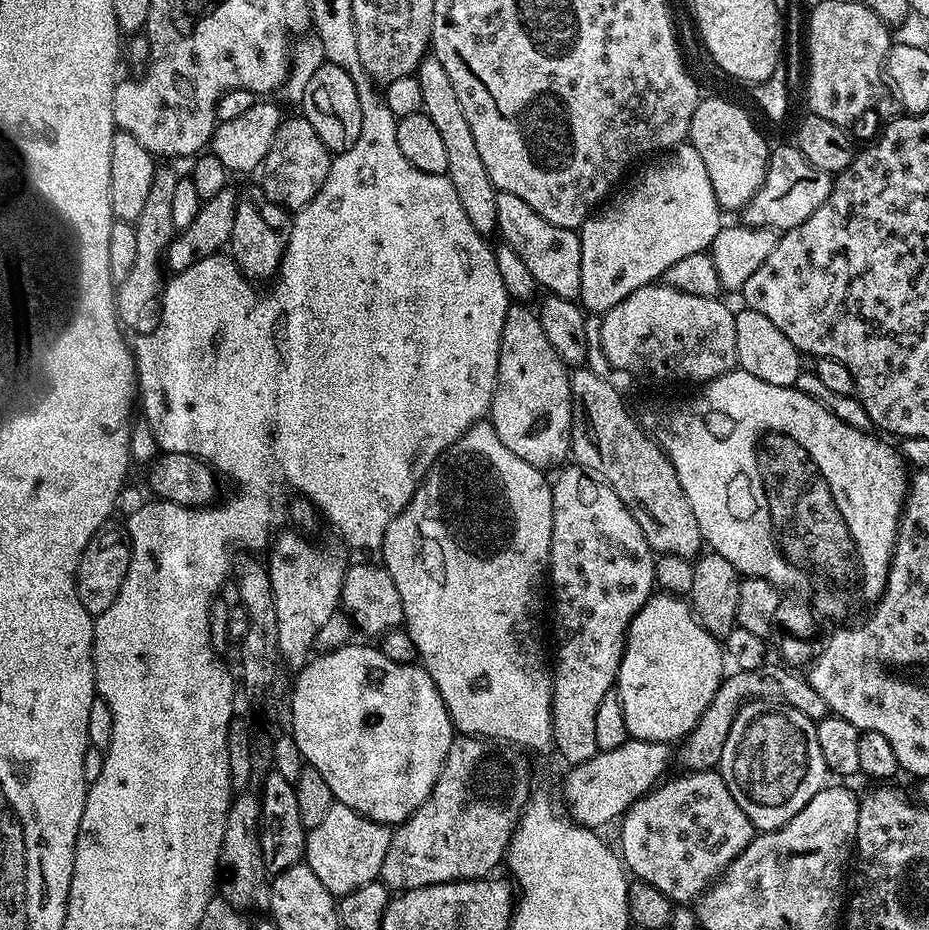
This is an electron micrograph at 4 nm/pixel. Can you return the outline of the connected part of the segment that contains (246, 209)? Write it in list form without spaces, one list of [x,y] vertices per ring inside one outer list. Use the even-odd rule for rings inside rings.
[[[252,182],[249,188],[240,188],[230,241],[230,255],[240,268],[240,273],[253,282],[271,281],[279,273],[282,258],[288,252],[293,223],[288,209],[270,202],[259,183]]]

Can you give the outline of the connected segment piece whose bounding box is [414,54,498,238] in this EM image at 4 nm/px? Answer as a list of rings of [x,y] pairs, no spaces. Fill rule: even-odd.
[[[425,55],[420,67],[414,73],[422,88],[422,110],[434,122],[442,143],[446,145],[447,177],[462,201],[462,210],[466,210],[466,218],[470,218],[470,226],[478,230],[478,234],[488,238],[497,231],[498,202],[496,187],[490,182],[490,174],[486,174],[486,165],[478,155],[478,146],[474,142],[474,133],[466,123],[466,114],[462,114],[462,106],[458,102],[458,94],[454,94],[454,82],[450,82],[450,74],[442,67],[442,62],[434,55]]]

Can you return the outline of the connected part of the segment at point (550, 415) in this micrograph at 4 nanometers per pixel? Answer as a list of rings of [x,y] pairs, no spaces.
[[[527,303],[508,305],[498,354],[498,378],[492,395],[490,422],[504,446],[541,470],[563,465],[571,453],[572,391],[569,365],[550,346],[546,330]]]

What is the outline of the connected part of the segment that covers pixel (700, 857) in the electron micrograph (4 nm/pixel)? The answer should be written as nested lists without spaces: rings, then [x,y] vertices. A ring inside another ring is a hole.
[[[719,771],[688,772],[680,775],[684,776],[677,780],[665,779],[649,795],[633,802],[618,824],[618,852],[625,869],[635,879],[644,880],[650,886],[662,890],[662,894],[666,894],[666,898],[676,906],[688,903],[691,905],[699,901],[734,863],[738,854],[746,850],[754,835],[750,818],[746,818],[746,810],[742,810],[742,806],[734,802],[734,794],[730,794],[730,786],[726,786]]]

